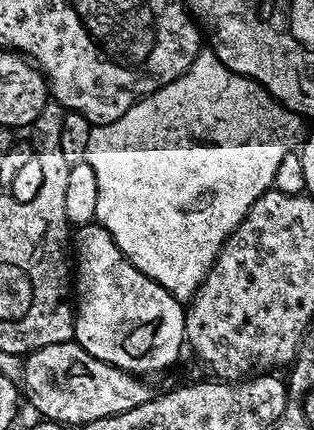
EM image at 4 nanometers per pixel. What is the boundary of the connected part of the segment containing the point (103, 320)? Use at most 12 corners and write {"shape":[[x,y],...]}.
{"shape":[[101,223],[75,228],[74,339],[141,377],[175,365],[181,300]]}

